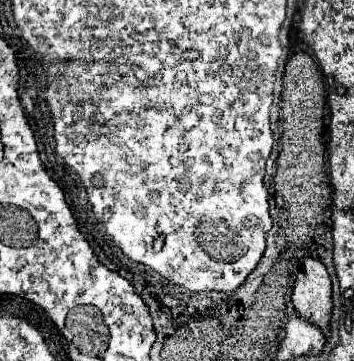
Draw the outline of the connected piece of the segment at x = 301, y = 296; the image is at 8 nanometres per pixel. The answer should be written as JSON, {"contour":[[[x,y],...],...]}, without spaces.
{"contour":[[[312,255],[304,257],[302,267],[296,275],[292,305],[302,311],[310,323],[318,323],[324,335],[328,335],[328,321],[332,313],[332,285],[324,263]]]}

